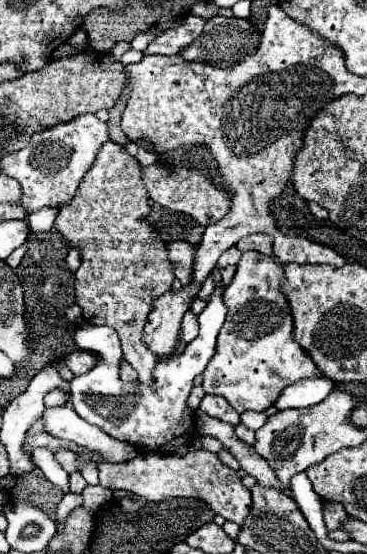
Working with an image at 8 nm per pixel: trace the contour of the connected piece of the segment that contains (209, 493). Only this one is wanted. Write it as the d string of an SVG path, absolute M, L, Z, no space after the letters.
M187 450L183 456L157 456L157 454L137 454L125 464L107 464L99 462L99 484L109 490L125 490L135 496L145 498L147 502L161 502L167 498L195 498L203 500L215 514L243 524L251 510L251 492L241 484L237 472L219 462L213 452L205 450Z

